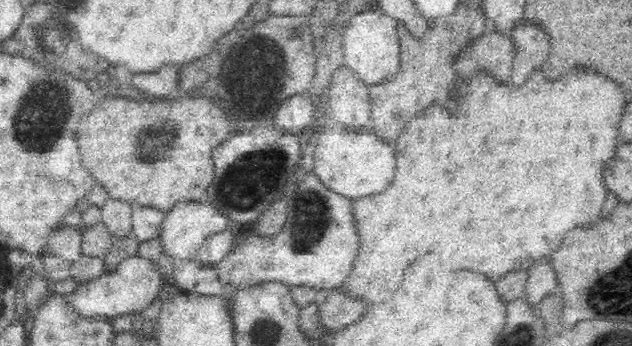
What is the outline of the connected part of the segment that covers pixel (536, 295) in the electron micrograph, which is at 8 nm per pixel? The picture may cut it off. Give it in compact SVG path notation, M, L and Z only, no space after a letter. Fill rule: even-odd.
M543 257L531 263L526 272L525 296L523 299L530 307L537 308L539 301L546 296L552 295L556 287L553 270L549 268L546 257Z

